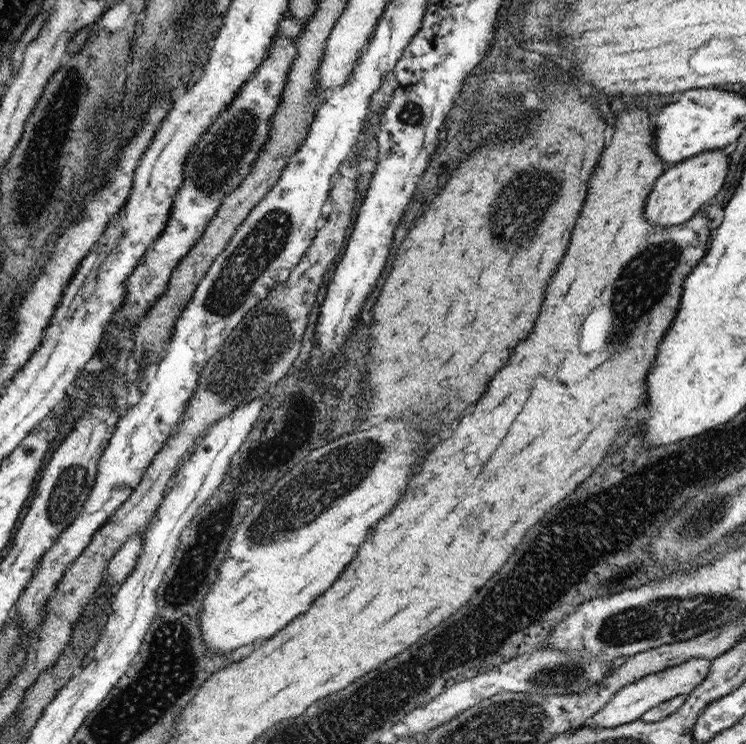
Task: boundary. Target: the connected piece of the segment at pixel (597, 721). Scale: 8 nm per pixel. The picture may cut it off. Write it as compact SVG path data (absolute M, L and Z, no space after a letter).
M693 659L679 666L664 668L654 674L646 674L634 682L630 682L620 691L614 694L614 697L605 704L594 716L590 718L589 723L595 726L614 727L620 724L634 722L648 712L651 708L660 703L667 702L678 695L690 695L700 684L704 683L706 675L710 673L711 662L705 659Z

